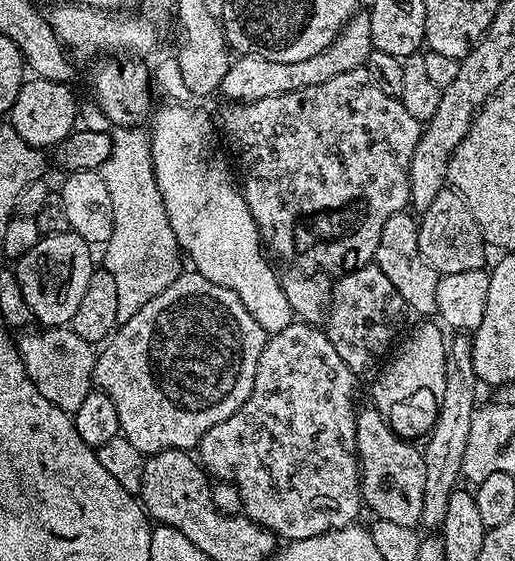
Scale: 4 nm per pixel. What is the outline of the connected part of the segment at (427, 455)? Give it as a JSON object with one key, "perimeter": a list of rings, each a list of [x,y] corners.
{"perimeter":[[[459,335],[454,342],[450,342],[447,351],[447,362],[445,363],[445,395],[444,403],[440,407],[436,423],[432,427],[421,452],[425,463],[425,499],[421,499],[421,525],[427,531],[442,530],[445,523],[445,511],[449,508],[449,495],[460,484],[463,472],[463,460],[465,459],[465,447],[469,443],[469,423],[473,423],[473,415],[477,408],[475,396],[479,393],[481,382],[474,369],[474,359],[471,354],[472,342],[466,336]]]}

